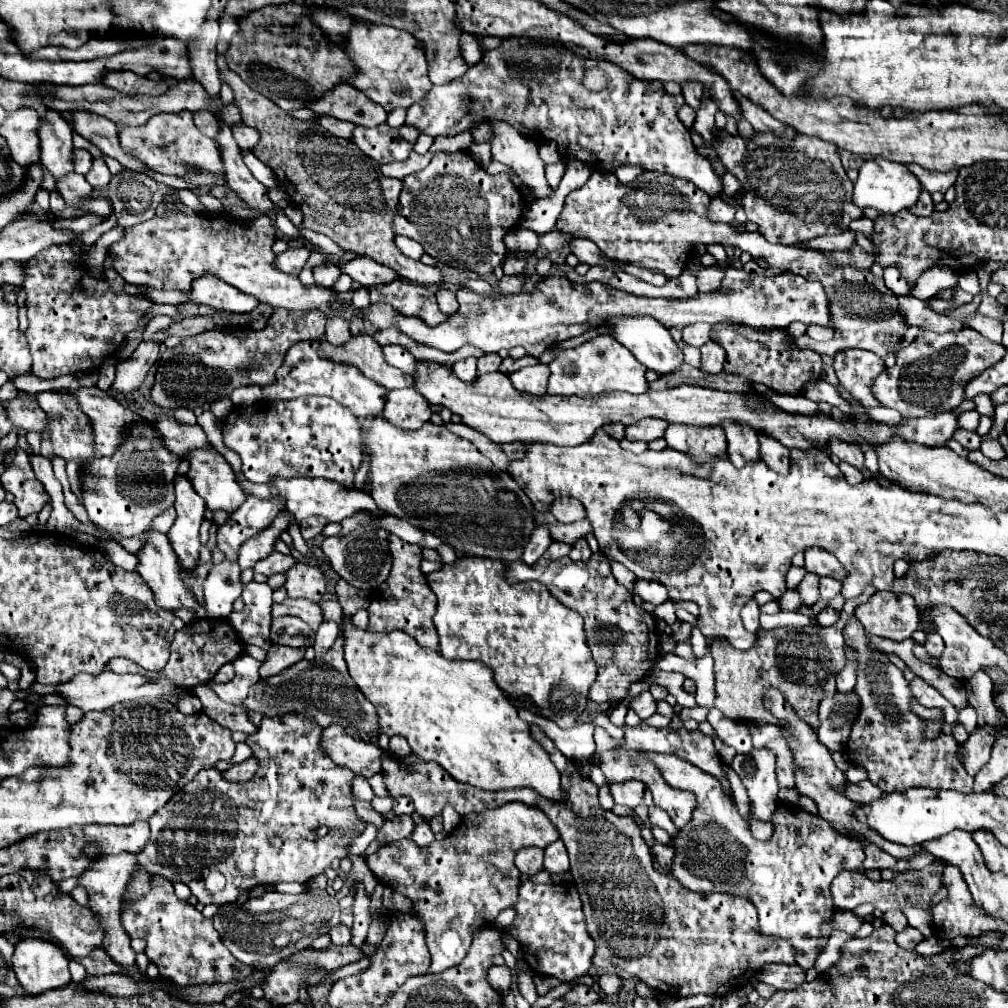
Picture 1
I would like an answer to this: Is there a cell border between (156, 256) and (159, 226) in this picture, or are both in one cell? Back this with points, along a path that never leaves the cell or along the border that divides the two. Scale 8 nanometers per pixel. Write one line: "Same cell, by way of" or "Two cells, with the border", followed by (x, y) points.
Same cell, by way of (162, 243)

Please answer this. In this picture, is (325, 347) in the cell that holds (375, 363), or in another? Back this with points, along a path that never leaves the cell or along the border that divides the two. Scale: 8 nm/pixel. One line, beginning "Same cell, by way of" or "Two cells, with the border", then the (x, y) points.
Same cell, by way of (348, 355)

